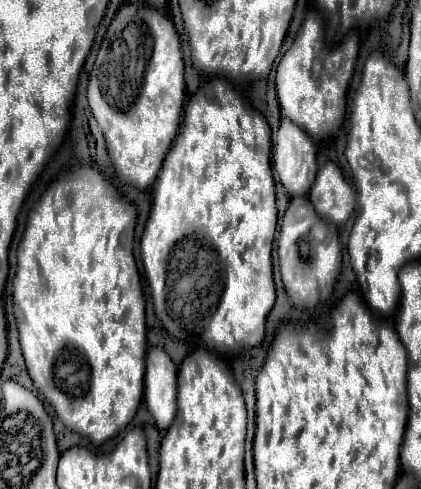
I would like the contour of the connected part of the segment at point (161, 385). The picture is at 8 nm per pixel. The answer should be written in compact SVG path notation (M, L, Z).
M151 346L145 370L145 404L159 430L167 430L167 426L171 426L171 418L175 418L175 378L177 366L171 356L161 346Z

